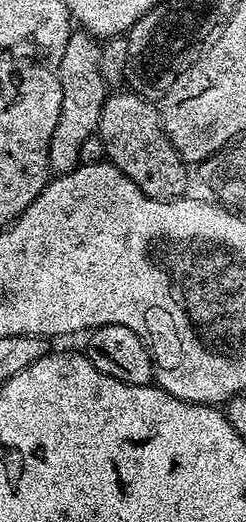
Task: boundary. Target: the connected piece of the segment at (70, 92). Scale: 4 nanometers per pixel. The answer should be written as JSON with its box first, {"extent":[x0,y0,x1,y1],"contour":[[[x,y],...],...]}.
{"extent":[48,31,108,174],"contour":[[[85,31],[71,32],[68,47],[64,47],[64,59],[60,59],[60,119],[48,147],[48,169],[51,174],[71,173],[80,164],[80,147],[84,139],[95,136],[108,96],[104,75],[100,75],[99,38]]]}

